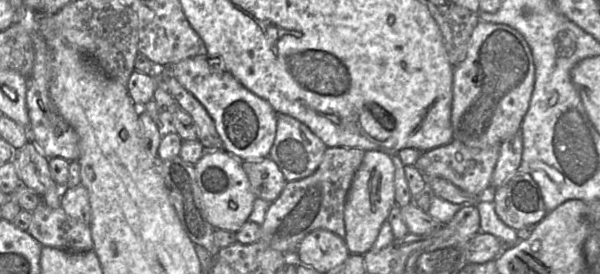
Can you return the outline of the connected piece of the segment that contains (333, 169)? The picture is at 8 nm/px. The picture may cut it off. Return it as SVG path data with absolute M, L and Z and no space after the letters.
M327 147L317 170L306 178L287 182L280 196L269 205L259 241L289 254L296 252L303 238L317 229L329 230L345 240L345 203L364 155L360 148Z

